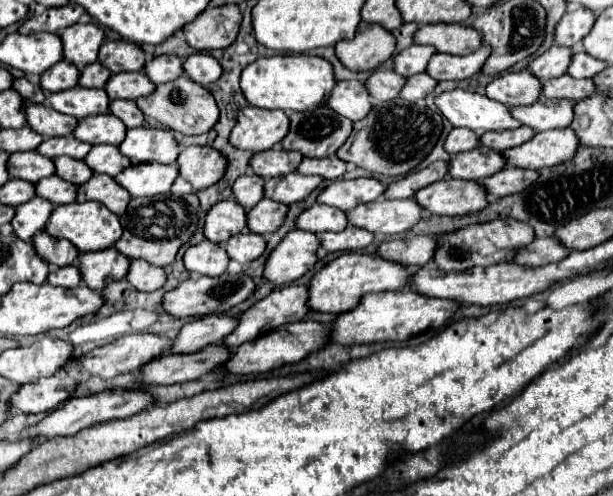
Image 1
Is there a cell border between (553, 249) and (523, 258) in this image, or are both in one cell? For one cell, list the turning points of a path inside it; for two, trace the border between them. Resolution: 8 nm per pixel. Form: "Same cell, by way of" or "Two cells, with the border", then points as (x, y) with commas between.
Same cell, by way of (544, 252)

